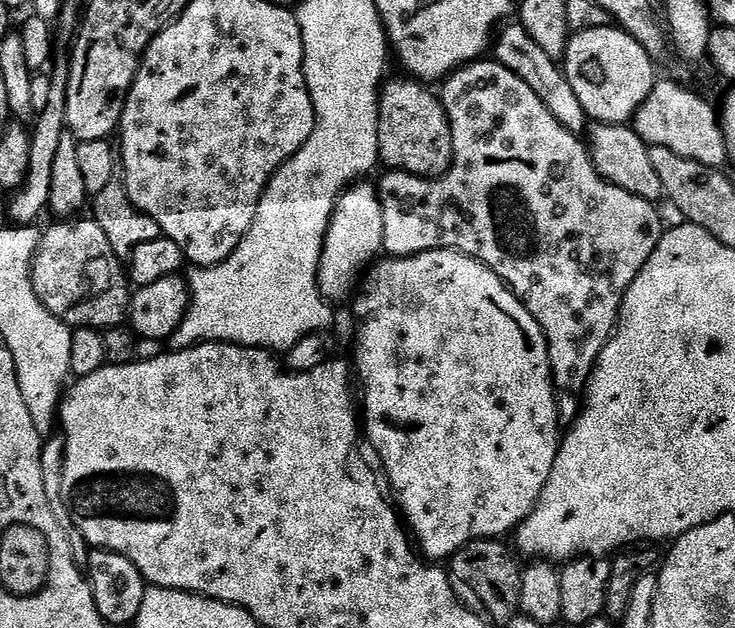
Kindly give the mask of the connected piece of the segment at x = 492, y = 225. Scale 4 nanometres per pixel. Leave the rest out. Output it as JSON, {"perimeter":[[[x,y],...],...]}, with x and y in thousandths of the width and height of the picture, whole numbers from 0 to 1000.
{"perimeter":[[[659,92],[652,99],[633,102],[630,108],[622,108],[614,121],[603,129],[601,158],[604,174],[612,194],[615,225],[618,226],[618,245],[615,247],[615,269],[604,280],[578,283],[576,280],[559,280],[556,274],[524,272],[522,282],[514,291],[517,320],[520,322],[520,360],[522,361],[522,401],[529,409],[562,408],[570,401],[584,401],[597,395],[616,395],[619,401],[631,401],[635,408],[644,408],[653,414],[663,427],[672,430],[678,443],[683,443],[693,462],[702,470],[727,500],[727,506],[737,519],[740,537],[746,541],[746,568],[751,578],[751,610],[756,626],[756,654],[761,656],[763,670],[777,672],[789,661],[792,648],[790,626],[799,619],[800,605],[805,600],[805,586],[816,559],[827,548],[835,533],[835,524],[841,516],[844,502],[844,482],[849,479],[852,462],[863,443],[879,424],[884,404],[895,392],[901,374],[898,363],[898,344],[893,339],[894,326],[884,318],[875,318],[841,296],[835,296],[827,287],[822,287],[814,277],[814,271],[805,261],[804,247],[796,225],[782,210],[767,204],[766,197],[754,188],[754,182],[739,166],[721,137],[716,134],[702,116],[697,116],[688,105],[676,100],[673,94]]]}

